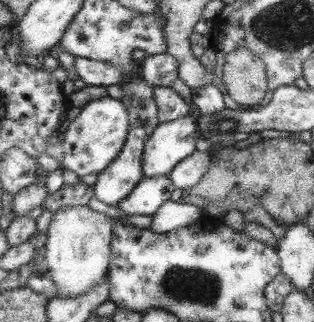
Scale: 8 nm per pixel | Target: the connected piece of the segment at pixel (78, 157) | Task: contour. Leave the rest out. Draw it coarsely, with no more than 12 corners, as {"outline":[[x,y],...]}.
{"outline":[[120,99],[83,103],[64,124],[61,168],[99,175],[129,138]]}

